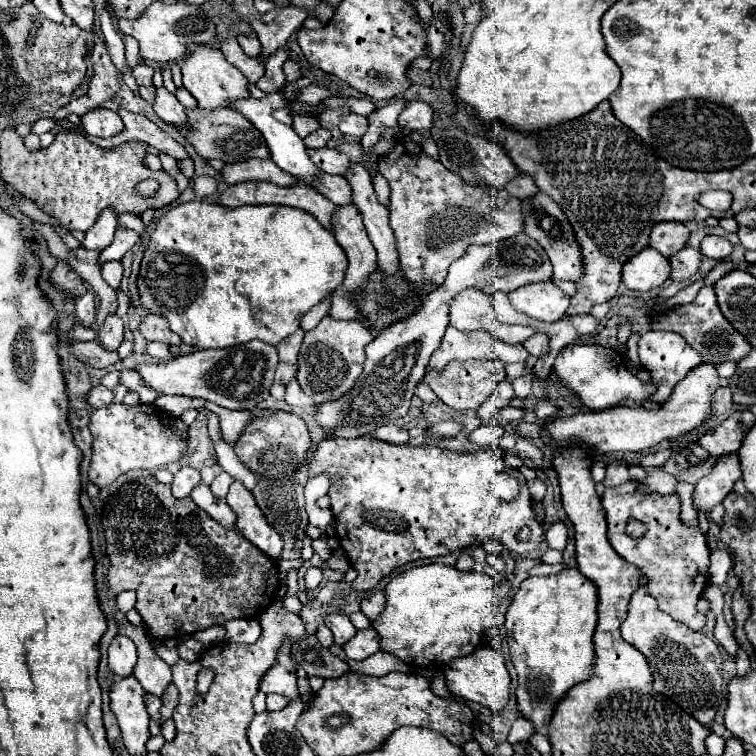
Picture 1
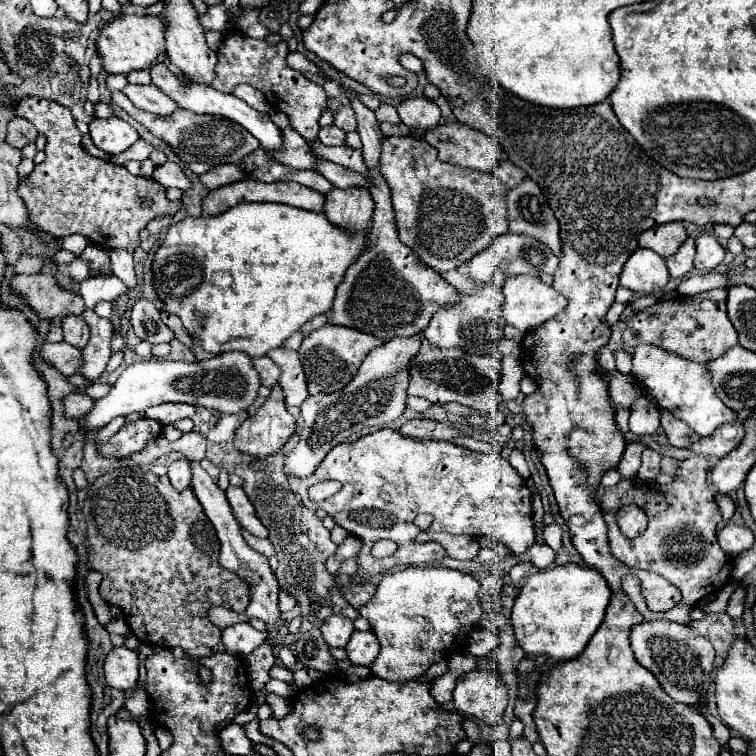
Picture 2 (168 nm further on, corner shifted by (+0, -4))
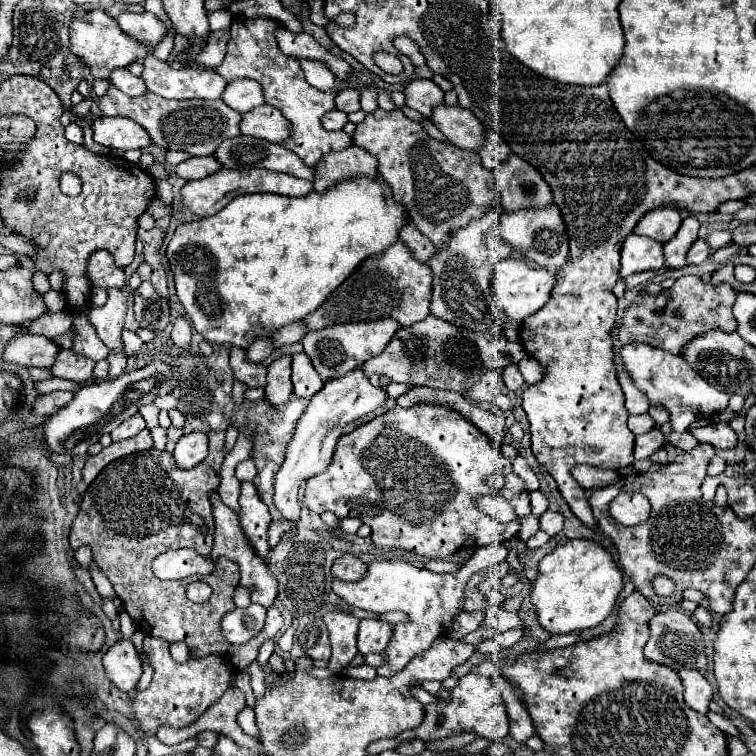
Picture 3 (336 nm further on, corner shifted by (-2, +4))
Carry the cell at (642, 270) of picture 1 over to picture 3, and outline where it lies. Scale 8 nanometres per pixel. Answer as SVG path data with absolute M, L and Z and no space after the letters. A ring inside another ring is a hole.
M635 233L625 237L621 245L621 277L649 269L661 269L663 265L663 245L659 241Z

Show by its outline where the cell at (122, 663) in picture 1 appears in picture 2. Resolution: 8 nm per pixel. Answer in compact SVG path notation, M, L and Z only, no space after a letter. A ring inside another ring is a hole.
M121 645L121 647L113 647L113 651L107 655L107 661L105 661L107 685L121 689L121 691L133 689L137 683L137 671L139 671L137 651Z

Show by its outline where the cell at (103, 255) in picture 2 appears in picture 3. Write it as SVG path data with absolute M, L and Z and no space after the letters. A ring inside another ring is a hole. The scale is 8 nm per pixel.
M95 251L89 259L89 278L94 288L123 287L125 273L115 265L113 255L109 251Z

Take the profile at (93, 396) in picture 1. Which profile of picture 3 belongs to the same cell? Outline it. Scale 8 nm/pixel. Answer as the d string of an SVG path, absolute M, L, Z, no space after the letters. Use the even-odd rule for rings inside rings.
M53 391L47 395L39 395L33 401L31 411L39 417L49 417L49 413L53 413L53 409L61 409L61 405L67 405L69 397L73 397L71 391Z

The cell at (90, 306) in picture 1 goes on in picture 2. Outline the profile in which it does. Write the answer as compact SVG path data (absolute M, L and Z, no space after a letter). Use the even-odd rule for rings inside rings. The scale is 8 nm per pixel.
M81 315L63 317L63 333L65 333L65 341L67 343L71 343L75 347L81 347L81 349L89 341L89 327L83 321Z

